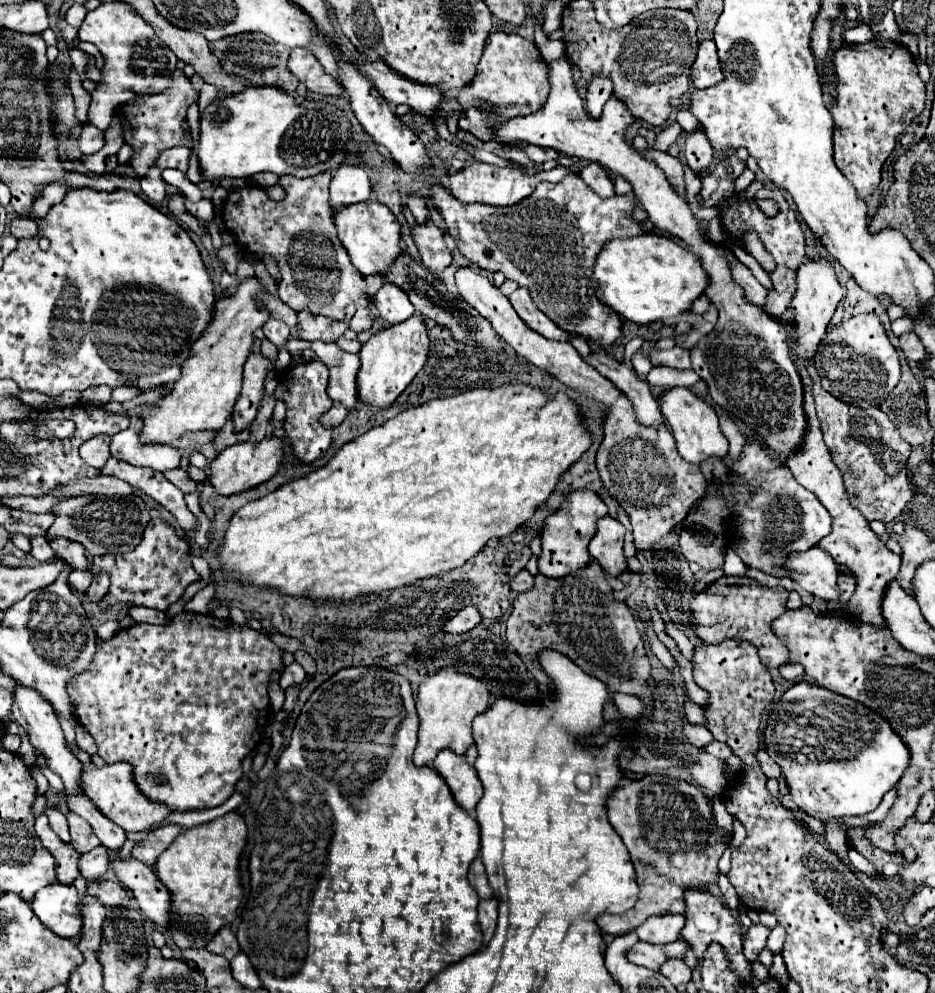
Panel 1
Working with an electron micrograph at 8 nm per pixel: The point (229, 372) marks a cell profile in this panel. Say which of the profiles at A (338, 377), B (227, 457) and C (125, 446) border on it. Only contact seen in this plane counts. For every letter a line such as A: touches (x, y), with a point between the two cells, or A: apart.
A: apart
B: apart
C: touches (153, 443)

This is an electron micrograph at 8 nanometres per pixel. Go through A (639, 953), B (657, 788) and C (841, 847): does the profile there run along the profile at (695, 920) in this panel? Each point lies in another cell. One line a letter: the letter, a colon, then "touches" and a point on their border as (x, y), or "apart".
A: touches (685, 942)
B: touches (683, 895)
C: apart

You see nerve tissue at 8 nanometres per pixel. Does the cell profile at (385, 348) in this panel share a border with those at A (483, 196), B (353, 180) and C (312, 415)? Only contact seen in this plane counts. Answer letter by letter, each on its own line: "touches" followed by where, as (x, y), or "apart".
A: apart
B: apart
C: apart

